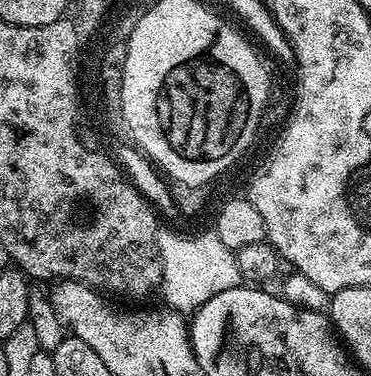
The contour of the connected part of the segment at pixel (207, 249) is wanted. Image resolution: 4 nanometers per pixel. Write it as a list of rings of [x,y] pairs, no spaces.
[[[212,230],[198,236],[181,236],[178,232],[158,233],[158,257],[162,260],[160,293],[167,305],[176,312],[193,314],[208,298],[243,283],[233,249],[224,246]]]

